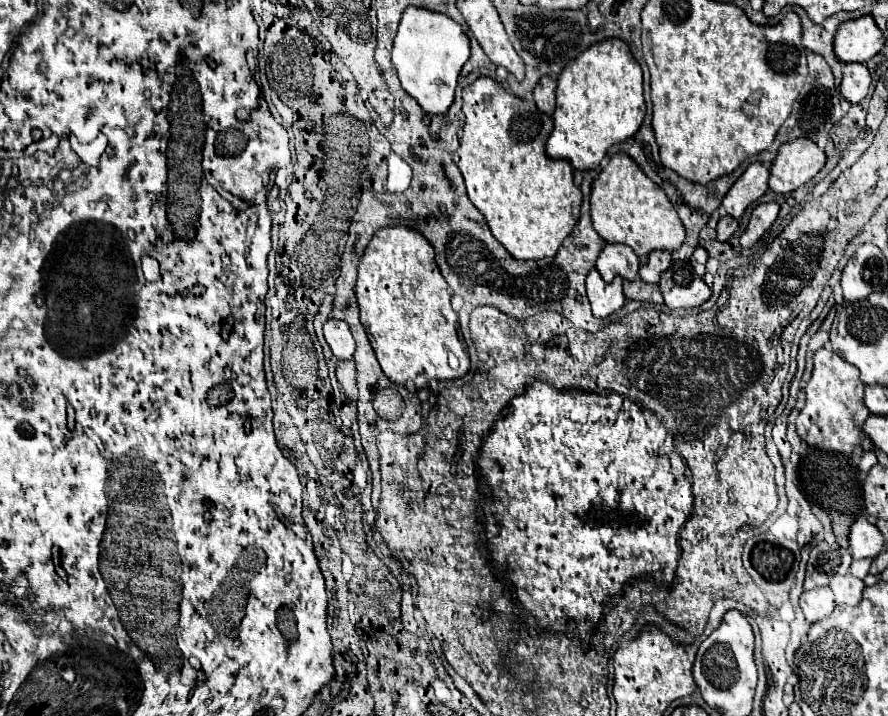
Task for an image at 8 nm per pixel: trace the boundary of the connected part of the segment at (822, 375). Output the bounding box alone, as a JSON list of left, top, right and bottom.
[796,347,870,455]

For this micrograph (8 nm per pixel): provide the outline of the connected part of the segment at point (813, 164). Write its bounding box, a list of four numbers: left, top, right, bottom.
[768,139,826,193]

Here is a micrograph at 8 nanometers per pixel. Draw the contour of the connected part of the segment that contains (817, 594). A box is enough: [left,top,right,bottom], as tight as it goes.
[800,587,834,623]

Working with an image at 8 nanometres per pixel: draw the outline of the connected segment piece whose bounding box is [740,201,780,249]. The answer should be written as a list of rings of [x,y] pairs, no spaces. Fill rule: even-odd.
[[[774,201],[772,203],[756,205],[752,215],[750,215],[750,223],[748,223],[746,231],[740,235],[740,245],[744,249],[752,247],[770,229],[770,225],[776,221],[778,211],[780,211],[780,205],[774,203]]]

